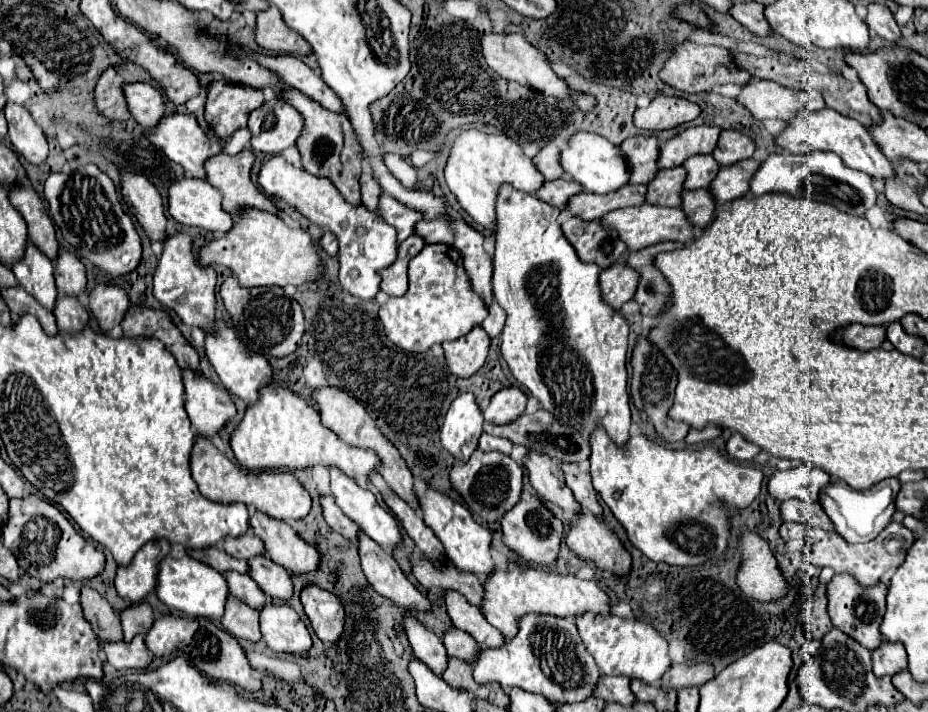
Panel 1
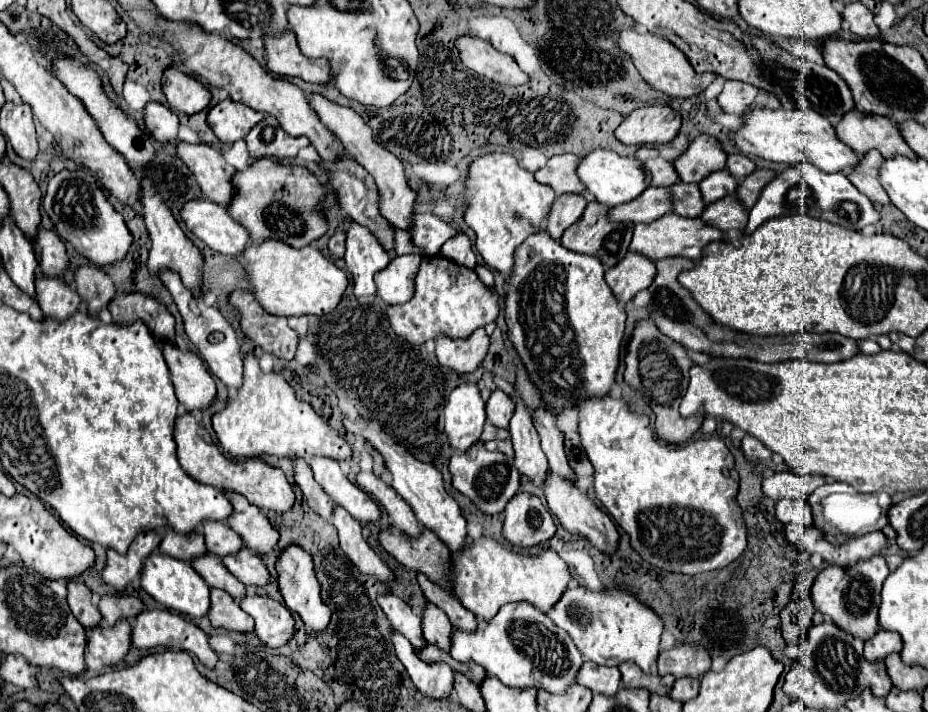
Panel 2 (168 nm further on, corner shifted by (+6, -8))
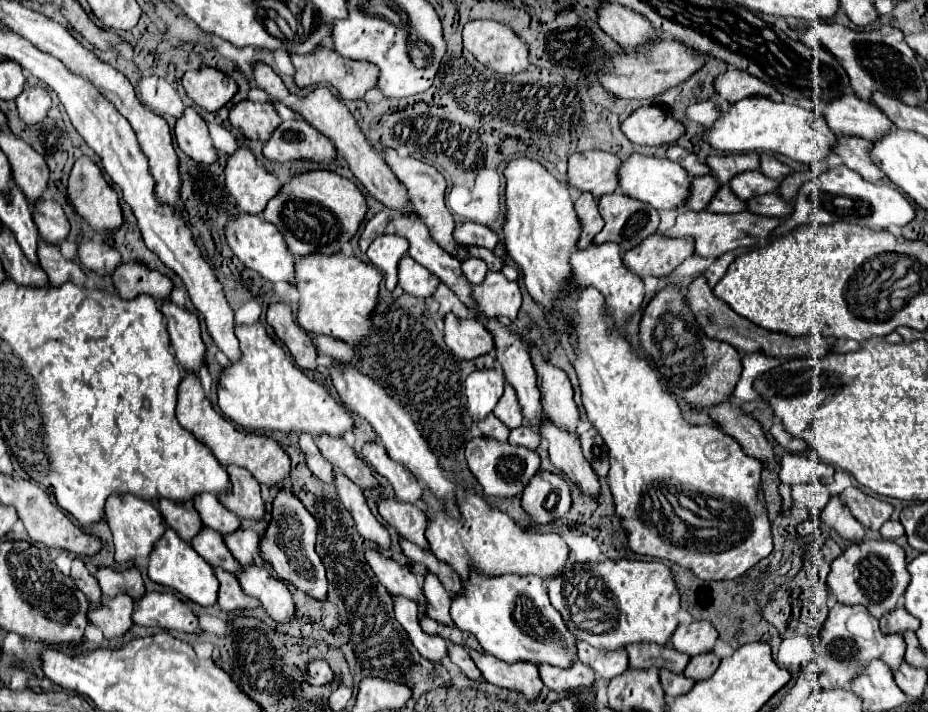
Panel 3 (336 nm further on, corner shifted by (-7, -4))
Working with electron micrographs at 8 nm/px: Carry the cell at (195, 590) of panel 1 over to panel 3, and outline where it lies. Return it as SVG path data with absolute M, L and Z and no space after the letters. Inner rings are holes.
M168 528L164 532L164 536L158 540L156 548L150 554L148 578L180 592L184 598L188 598L200 606L214 606L218 600L218 580L214 576L212 566L208 562L204 562L204 558L188 542L184 542L172 528Z

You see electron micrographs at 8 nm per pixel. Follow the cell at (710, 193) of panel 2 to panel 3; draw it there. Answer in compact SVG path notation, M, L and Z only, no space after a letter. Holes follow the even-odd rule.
M744 172L744 174L738 174L736 178L732 178L732 182L728 182L732 192L740 198L740 200L750 200L754 196L760 196L760 194L768 194L768 192L774 192L776 186L778 186L778 180L770 180L766 178L762 172Z

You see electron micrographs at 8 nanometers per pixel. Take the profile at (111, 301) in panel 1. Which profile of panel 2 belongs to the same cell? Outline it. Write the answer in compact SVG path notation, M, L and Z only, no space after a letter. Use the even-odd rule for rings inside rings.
M79 266L75 270L75 282L77 292L83 300L89 302L89 312L99 314L115 296L115 286L111 278L95 266Z

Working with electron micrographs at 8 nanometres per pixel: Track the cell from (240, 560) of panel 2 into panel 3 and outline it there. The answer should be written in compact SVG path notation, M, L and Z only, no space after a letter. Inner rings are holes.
M236 530L234 534L226 534L224 536L224 542L228 546L228 550L232 552L232 556L248 566L248 564L254 564L256 558L260 556L260 538L254 530Z

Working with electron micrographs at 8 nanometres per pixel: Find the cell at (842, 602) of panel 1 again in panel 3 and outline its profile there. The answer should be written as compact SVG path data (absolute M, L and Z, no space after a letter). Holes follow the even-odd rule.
M866 540L846 548L832 564L828 574L828 590L840 604L862 604L874 618L892 612L908 586L906 556L900 546L888 540Z

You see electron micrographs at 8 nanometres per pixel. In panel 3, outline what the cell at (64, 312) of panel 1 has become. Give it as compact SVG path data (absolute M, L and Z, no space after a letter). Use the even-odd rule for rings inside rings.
M40 242L38 244L38 260L42 270L48 274L52 286L62 286L64 282L72 282L80 288L86 288L86 274L84 270L70 260L64 260L58 246Z

